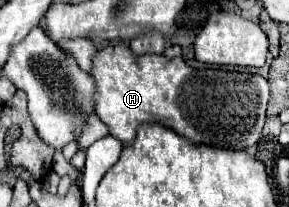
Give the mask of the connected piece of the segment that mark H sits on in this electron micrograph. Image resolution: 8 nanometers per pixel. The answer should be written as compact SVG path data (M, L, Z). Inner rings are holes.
M122 42L116 46L96 48L90 76L96 86L96 92L94 92L96 114L108 126L110 136L118 138L122 144L130 144L136 138L136 128L142 122L158 122L176 130L180 136L196 144L216 144L224 148L246 150L260 140L262 128L266 124L266 106L268 106L270 86L268 86L268 80L258 74L212 70L212 68L194 72L188 64L184 64L182 58L166 58L164 54L136 56L130 50L130 46Z

